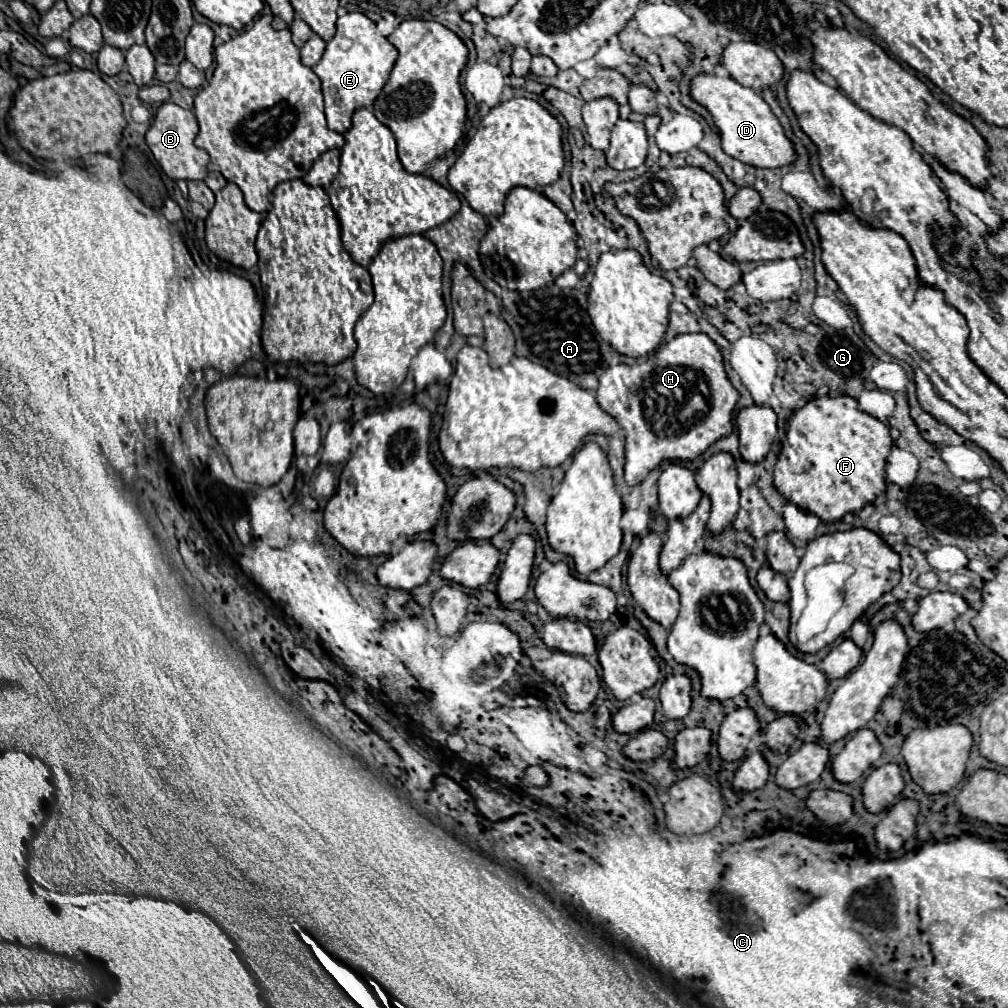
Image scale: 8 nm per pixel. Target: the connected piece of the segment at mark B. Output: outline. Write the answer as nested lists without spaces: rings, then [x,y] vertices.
[[[168,101],[168,103],[162,103],[156,117],[154,117],[154,123],[150,125],[148,133],[146,133],[146,143],[150,147],[150,151],[154,153],[158,165],[162,167],[162,171],[178,181],[178,179],[206,179],[206,169],[208,169],[208,153],[200,147],[194,145],[194,137],[198,133],[198,123],[194,113],[188,111],[188,109],[182,109],[180,105]]]

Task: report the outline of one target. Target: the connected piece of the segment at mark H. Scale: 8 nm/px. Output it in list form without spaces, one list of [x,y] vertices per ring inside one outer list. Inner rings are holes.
[[[686,333],[674,337],[670,343],[658,347],[644,363],[638,365],[616,365],[608,367],[600,377],[600,387],[596,401],[598,405],[612,415],[626,433],[626,465],[624,479],[626,483],[638,485],[646,475],[656,469],[666,459],[676,461],[694,461],[698,459],[712,443],[732,433],[732,413],[740,393],[730,383],[724,371],[724,359],[720,347],[704,333]]]

